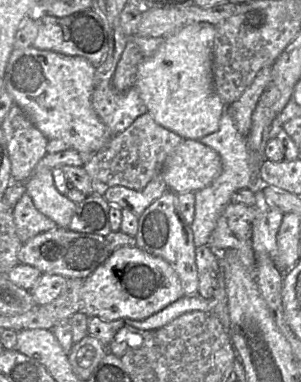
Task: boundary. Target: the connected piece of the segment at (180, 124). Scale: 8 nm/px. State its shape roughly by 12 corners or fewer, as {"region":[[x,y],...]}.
{"region":[[186,24],[138,67],[156,123],[183,139],[217,130],[215,25]]}

